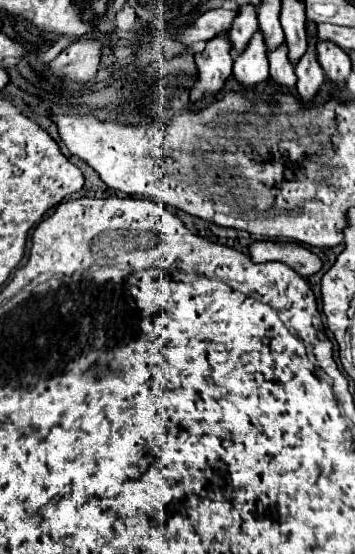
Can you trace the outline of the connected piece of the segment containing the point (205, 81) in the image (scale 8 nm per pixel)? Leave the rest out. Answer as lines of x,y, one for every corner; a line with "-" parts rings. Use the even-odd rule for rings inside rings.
226,33
216,35
206,41
204,51
196,53
196,67
198,67
198,81
190,93
190,101
196,103
206,95
218,93
224,81
232,75
232,43

